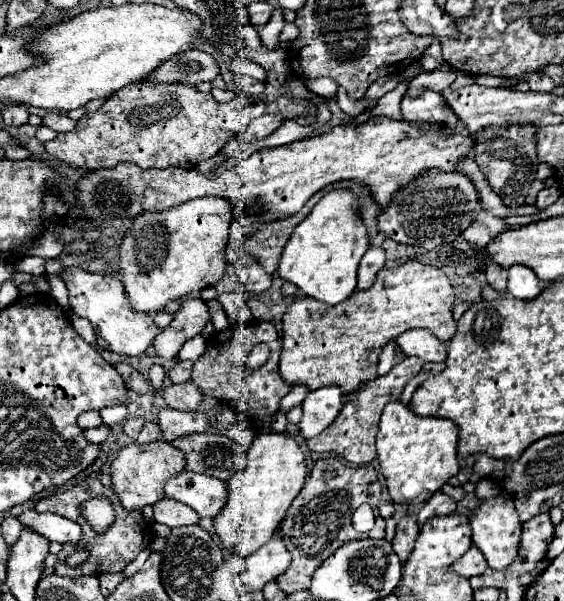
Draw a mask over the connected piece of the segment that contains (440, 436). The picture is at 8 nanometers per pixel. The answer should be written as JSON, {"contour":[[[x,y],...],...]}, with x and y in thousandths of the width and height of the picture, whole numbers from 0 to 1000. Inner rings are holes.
{"contour":[[[691,669],[677,686],[674,715],[667,725],[670,769],[691,832],[709,839],[752,839],[801,792],[812,789],[816,765],[809,742],[812,715],[805,702],[791,696],[748,696],[713,669]]]}

